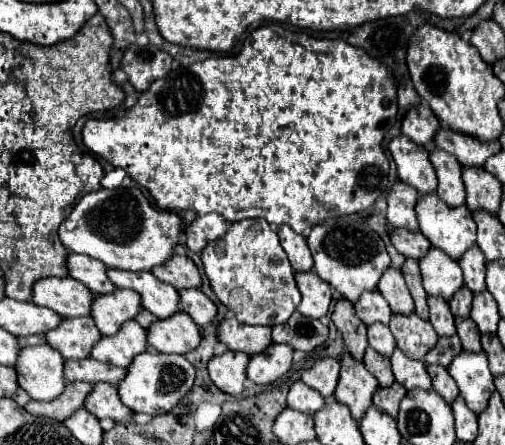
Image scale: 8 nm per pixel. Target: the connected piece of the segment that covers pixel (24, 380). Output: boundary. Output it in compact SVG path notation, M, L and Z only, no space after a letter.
M26 346L20 348L16 360L18 386L28 392L32 400L54 400L64 390L64 358L44 346Z

